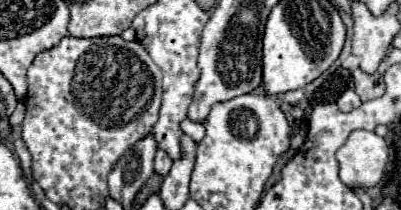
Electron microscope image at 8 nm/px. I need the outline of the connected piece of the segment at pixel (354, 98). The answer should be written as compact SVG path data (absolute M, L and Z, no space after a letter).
M352 89L344 91L344 93L338 97L338 107L340 107L342 111L352 111L352 109L356 109L360 103L362 103L360 97L358 97L356 91L352 91Z

